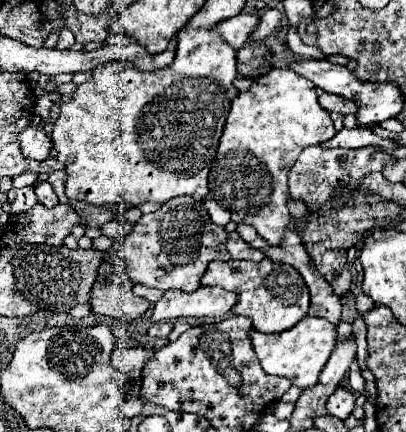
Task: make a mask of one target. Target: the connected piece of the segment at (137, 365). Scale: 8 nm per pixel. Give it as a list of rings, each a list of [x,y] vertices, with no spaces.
[[[117,348],[113,352],[111,362],[113,362],[113,368],[117,368],[121,374],[139,382],[141,380],[141,370],[145,368],[145,364],[149,362],[151,356],[153,356],[153,352],[145,350],[145,348],[129,348],[129,350]]]

